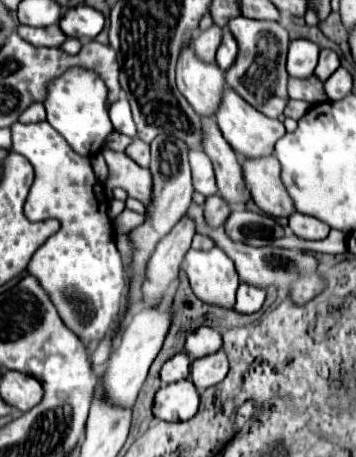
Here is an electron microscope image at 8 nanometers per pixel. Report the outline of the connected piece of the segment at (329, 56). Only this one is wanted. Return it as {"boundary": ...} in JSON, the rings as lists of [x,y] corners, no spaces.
{"boundary":[[[324,48],[324,50],[320,50],[320,60],[318,60],[318,66],[316,66],[314,74],[318,74],[318,78],[322,78],[322,80],[328,80],[336,72],[338,66],[340,66],[338,54],[334,50]]]}

